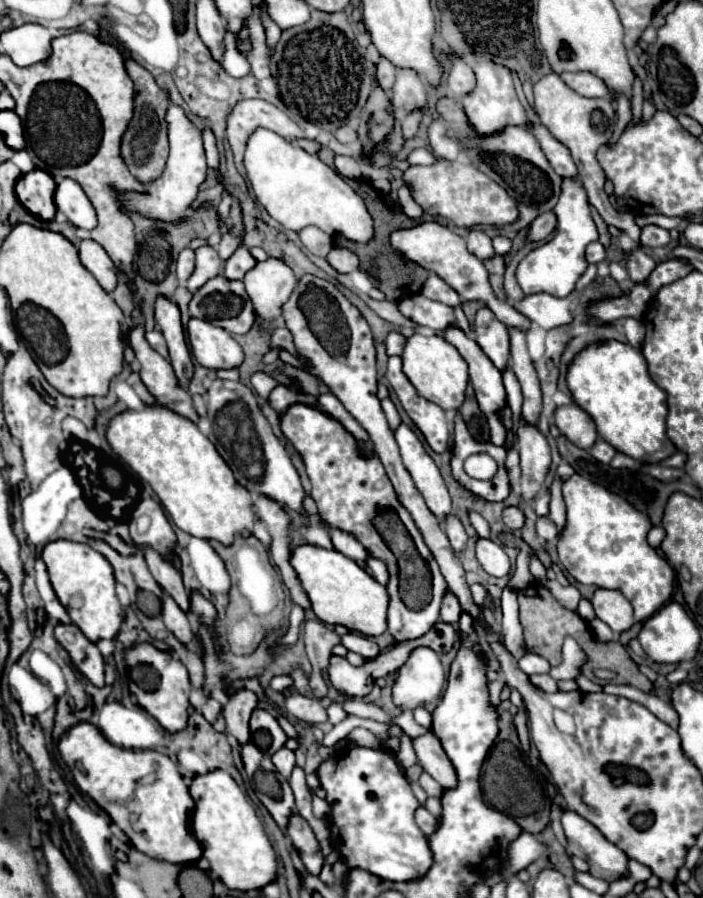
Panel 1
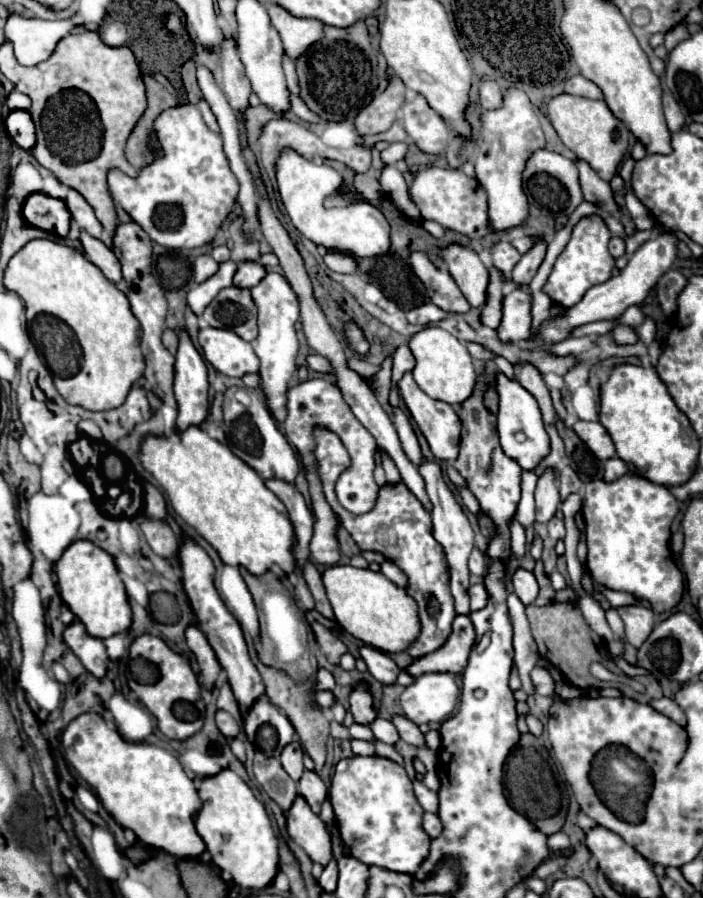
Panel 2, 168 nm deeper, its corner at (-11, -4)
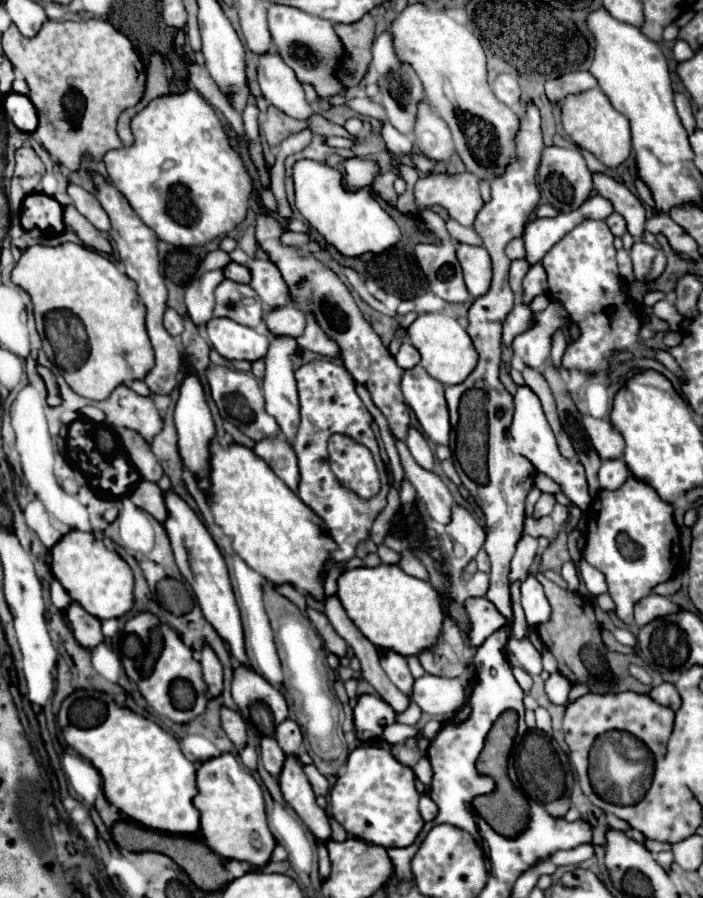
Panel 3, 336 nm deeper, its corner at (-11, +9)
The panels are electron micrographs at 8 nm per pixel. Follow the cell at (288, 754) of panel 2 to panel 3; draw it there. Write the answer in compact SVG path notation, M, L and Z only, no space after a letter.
M284 720L280 726L276 726L276 740L286 756L298 756L302 744L300 726L292 720Z

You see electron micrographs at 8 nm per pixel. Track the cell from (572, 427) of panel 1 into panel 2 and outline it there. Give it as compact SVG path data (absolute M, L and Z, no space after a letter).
M578 421L578 423L574 425L574 431L578 433L578 437L590 447L590 451L592 451L600 461L608 461L608 459L612 459L612 455L616 455L614 443L612 443L608 431L606 431L600 423Z

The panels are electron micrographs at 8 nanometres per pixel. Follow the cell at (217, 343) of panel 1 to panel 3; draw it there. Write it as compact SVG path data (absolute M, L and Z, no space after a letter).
M212 318L206 324L212 348L226 360L260 360L268 350L268 336L260 330L232 322L230 318Z

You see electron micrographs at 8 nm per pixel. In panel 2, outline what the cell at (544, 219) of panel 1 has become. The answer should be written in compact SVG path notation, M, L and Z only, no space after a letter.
M538 241L528 253L522 255L522 259L518 261L518 265L512 269L510 273L510 279L514 285L522 287L522 285L528 285L532 281L532 277L536 275L542 259L546 255L546 241Z

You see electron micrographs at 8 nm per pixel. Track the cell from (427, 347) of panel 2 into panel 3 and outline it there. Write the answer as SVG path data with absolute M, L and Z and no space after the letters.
M420 314L408 328L410 344L420 352L422 368L438 382L452 386L464 382L476 368L478 354L472 346L468 332L458 324L456 318L448 314Z

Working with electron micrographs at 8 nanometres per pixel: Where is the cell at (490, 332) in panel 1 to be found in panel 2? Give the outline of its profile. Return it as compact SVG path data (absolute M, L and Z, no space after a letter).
M514 289L510 295L504 297L504 315L498 327L498 337L504 343L520 341L530 337L532 325L532 295L524 289Z

